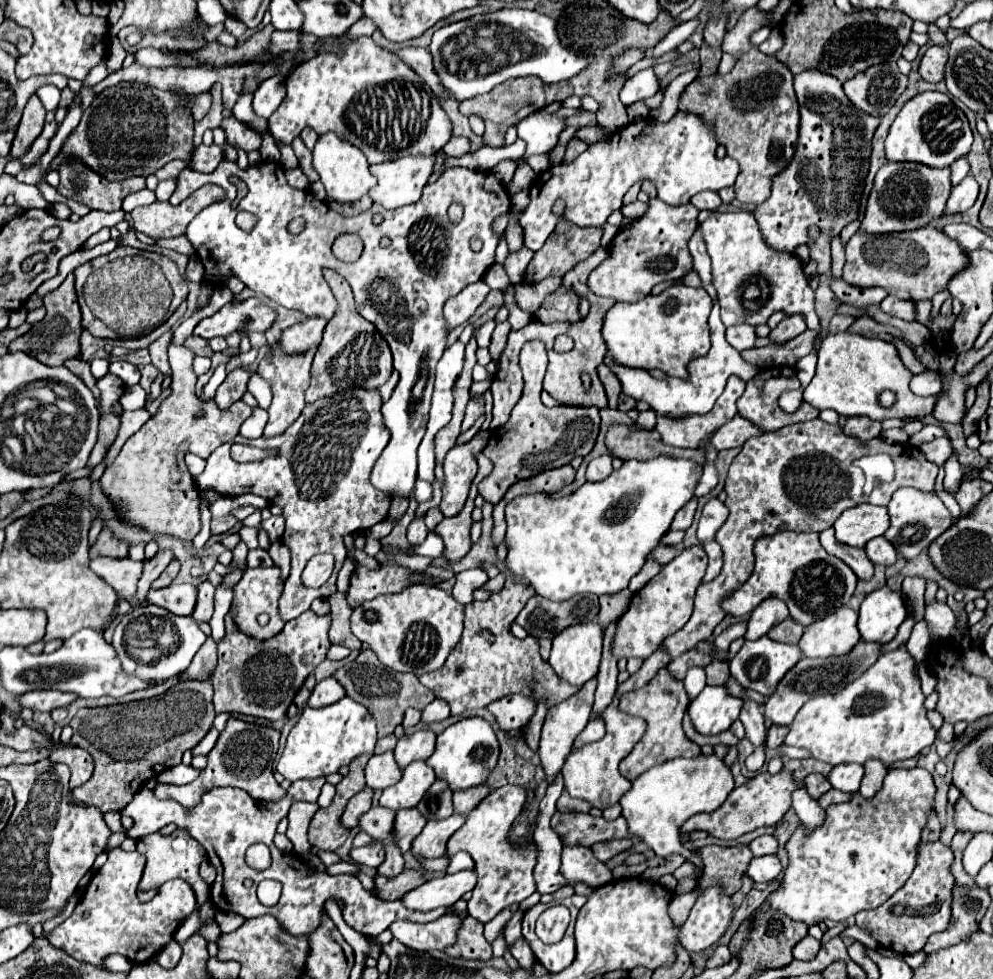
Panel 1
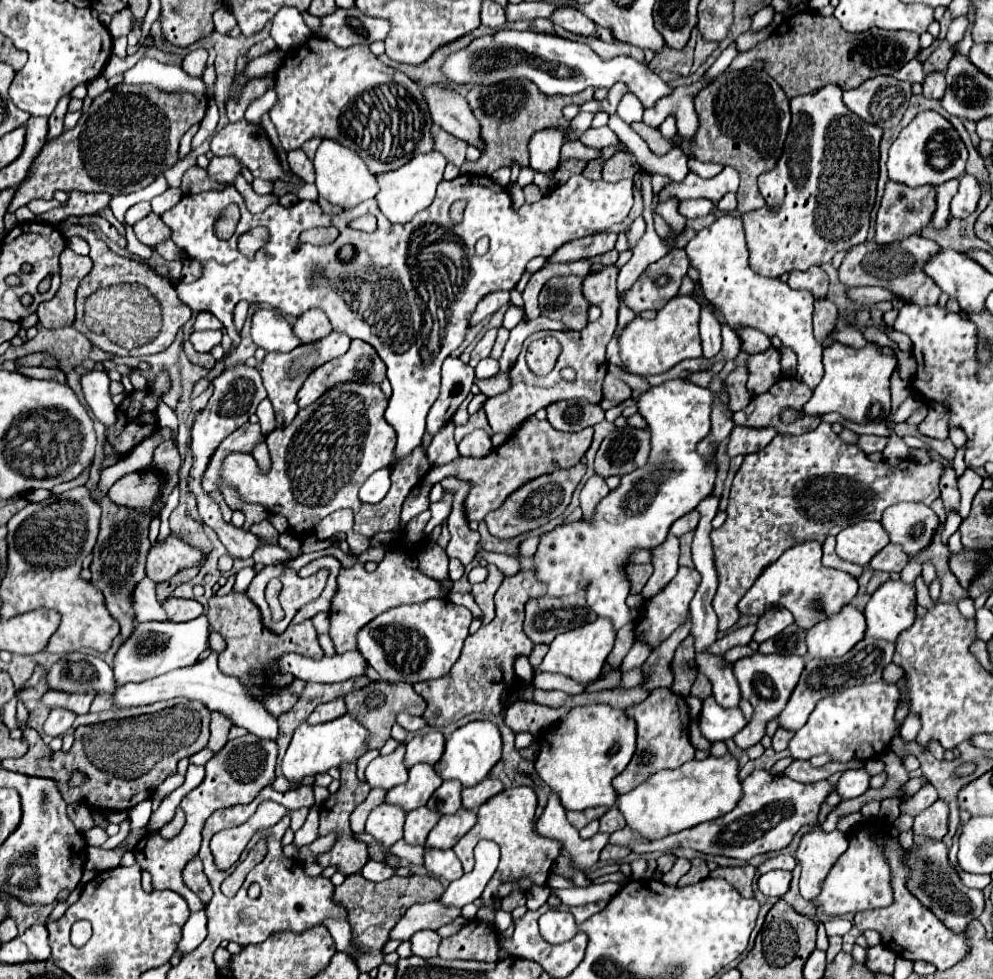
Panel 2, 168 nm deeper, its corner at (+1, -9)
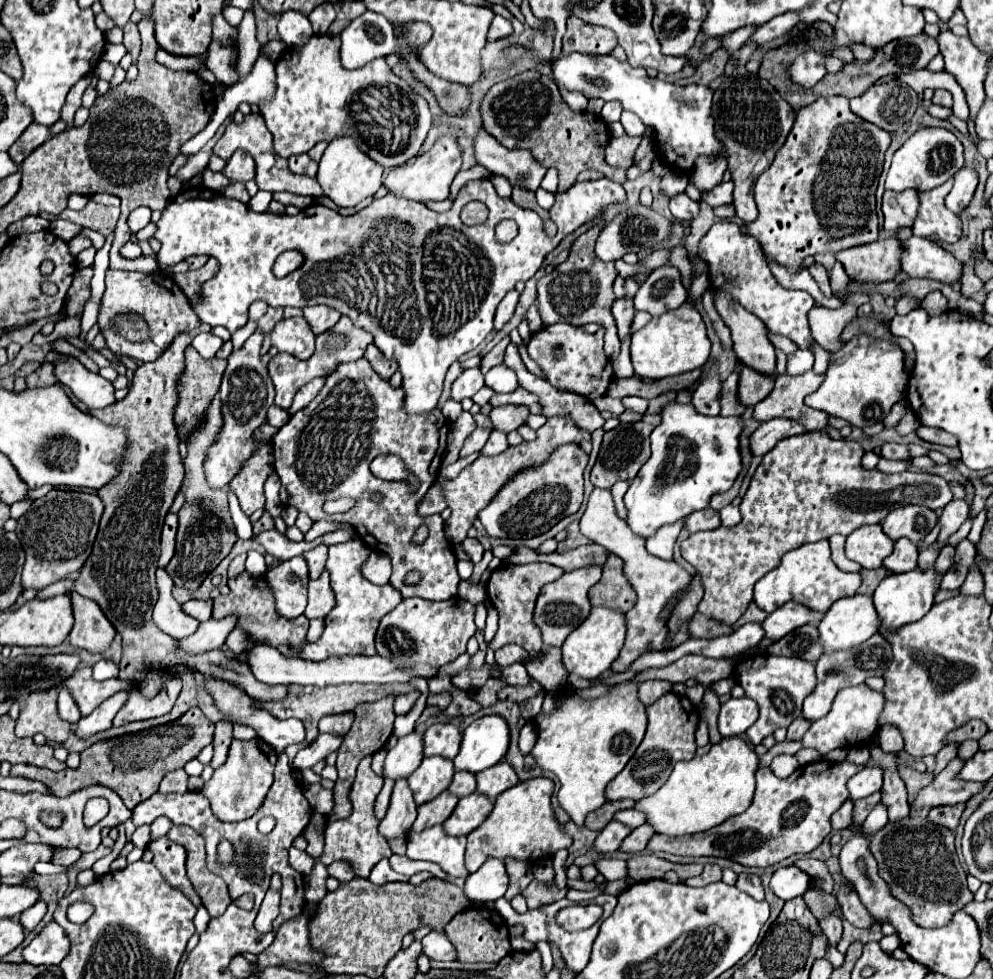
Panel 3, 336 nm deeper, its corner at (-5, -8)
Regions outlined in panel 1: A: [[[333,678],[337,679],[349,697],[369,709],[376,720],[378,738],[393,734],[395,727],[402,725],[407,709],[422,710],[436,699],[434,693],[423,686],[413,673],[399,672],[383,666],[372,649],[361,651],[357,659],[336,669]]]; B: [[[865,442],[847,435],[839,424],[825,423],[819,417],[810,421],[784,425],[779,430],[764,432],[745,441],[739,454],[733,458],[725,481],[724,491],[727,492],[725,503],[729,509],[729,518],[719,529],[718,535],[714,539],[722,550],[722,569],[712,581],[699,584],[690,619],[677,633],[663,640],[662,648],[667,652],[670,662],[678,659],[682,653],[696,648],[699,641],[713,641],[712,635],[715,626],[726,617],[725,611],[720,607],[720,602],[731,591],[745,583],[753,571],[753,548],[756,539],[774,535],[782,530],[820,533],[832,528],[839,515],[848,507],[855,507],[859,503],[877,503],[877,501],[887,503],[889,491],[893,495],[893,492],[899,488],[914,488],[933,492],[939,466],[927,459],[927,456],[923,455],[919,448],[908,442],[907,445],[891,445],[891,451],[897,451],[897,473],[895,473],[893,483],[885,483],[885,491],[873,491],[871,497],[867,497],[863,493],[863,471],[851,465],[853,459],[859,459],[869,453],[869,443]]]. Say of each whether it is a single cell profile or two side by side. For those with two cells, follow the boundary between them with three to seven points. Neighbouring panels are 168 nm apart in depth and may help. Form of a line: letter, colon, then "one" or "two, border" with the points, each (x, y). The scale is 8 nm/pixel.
A: one
B: one

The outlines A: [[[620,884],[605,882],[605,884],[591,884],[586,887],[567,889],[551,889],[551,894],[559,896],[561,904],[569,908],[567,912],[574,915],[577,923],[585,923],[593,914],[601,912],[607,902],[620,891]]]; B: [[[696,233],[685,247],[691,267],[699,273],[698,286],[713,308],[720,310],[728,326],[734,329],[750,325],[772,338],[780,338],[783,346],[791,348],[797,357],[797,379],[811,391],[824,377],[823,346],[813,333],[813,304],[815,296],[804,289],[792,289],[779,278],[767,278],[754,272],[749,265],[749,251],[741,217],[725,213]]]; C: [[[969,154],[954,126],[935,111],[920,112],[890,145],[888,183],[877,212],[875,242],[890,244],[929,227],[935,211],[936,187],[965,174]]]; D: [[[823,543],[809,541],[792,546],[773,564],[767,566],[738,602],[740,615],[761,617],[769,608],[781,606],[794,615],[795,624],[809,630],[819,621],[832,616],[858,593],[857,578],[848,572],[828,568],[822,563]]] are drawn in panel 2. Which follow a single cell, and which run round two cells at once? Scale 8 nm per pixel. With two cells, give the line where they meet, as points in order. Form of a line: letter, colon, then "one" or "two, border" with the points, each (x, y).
A: two, border (606, 902), (598, 900), (569, 907)
B: one
C: two, border (889, 181), (903, 183), (910, 187), (922, 184), (935, 187)
D: one

